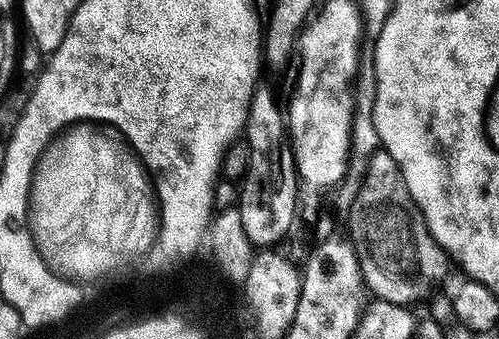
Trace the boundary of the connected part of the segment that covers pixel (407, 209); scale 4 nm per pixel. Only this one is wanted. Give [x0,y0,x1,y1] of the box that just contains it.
[347,149,451,305]

